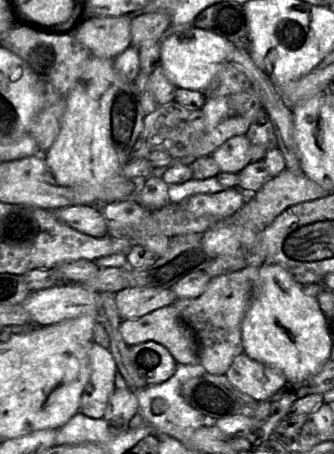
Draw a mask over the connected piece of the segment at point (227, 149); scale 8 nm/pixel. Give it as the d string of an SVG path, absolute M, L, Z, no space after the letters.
M246 135L234 136L219 146L211 156L221 172L239 173L251 163L251 146Z

